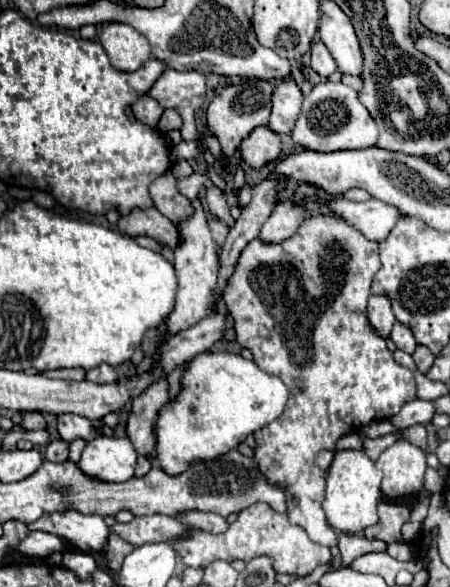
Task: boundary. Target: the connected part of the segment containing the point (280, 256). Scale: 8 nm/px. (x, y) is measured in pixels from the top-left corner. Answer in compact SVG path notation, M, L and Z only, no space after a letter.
M315 215L299 225L295 237L279 245L259 241L259 237L251 241L243 249L223 293L227 311L235 319L237 343L251 349L259 369L283 379L289 389L283 415L267 423L259 433L253 433L257 443L253 461L263 469L271 485L287 489L289 521L303 527L311 541L327 547L337 545L337 533L327 523L321 507L325 497L325 473L315 465L315 455L321 449L335 449L335 441L341 435L361 431L373 419L393 417L403 403L417 397L413 373L393 359L393 353L387 349L387 339L379 337L367 319L367 299L379 265L375 241L369 241L341 219Z

